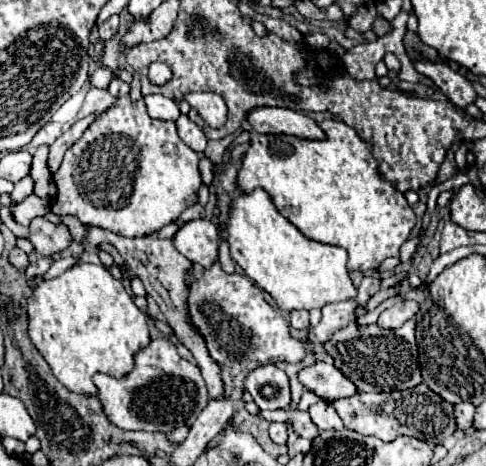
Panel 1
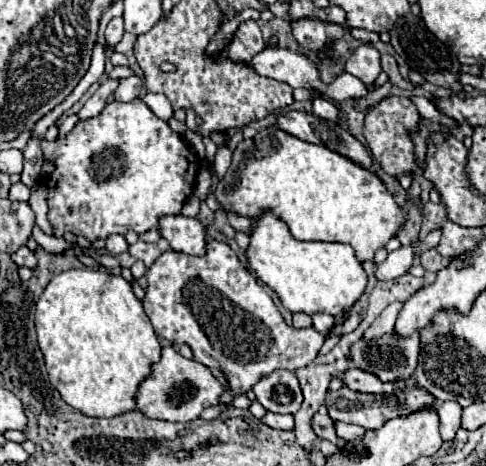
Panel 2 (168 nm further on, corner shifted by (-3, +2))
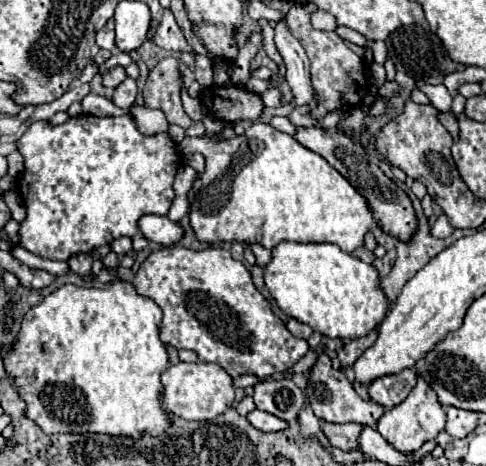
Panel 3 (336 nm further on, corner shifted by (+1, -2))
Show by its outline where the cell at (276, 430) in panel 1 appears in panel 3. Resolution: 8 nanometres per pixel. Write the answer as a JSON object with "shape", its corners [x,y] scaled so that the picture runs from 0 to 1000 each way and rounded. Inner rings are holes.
{"shape":[[[523,878],[519,886],[510,886],[506,899],[535,925],[580,925],[593,916],[584,899],[568,899],[568,891],[551,891],[547,882],[535,882],[535,878]]]}

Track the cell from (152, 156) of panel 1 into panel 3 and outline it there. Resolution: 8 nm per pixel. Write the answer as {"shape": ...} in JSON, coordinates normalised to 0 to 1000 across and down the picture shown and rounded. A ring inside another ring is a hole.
{"shape":[[[160,247],[148,251],[144,260],[103,273],[95,260],[74,260],[66,264],[53,285],[33,303],[41,333],[49,337],[49,367],[37,380],[37,401],[41,401],[41,418],[49,427],[49,444],[53,444],[53,474],[41,483],[41,526],[49,534],[58,534],[70,547],[82,547],[91,556],[111,556],[111,560],[140,560],[144,547],[152,543],[185,543],[198,530],[222,526],[243,509],[276,509],[284,500],[284,474],[296,461],[346,461],[346,448],[358,431],[358,380],[374,354],[374,324],[370,315],[350,298],[346,285],[321,285],[321,290],[296,290],[284,281],[280,260],[267,247],[255,251],[193,251],[193,247]]]}

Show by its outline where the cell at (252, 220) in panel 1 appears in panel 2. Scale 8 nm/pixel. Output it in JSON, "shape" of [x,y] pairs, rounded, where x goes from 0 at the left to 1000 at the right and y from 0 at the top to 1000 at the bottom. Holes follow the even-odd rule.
{"shape":[[[543,457],[523,474],[523,500],[514,504],[514,534],[506,547],[527,594],[568,624],[597,672],[626,667],[634,676],[675,672],[695,680],[741,642],[757,607],[757,590],[720,526],[609,517],[593,487],[560,457]]]}

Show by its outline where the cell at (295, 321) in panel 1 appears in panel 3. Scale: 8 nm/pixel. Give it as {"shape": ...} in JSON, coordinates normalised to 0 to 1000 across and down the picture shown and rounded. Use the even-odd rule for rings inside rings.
{"shape":[[[597,685],[593,689],[593,710],[605,719],[605,723],[621,723],[621,727],[634,727],[642,719],[642,702],[634,702],[630,693],[617,693],[609,685]]]}

